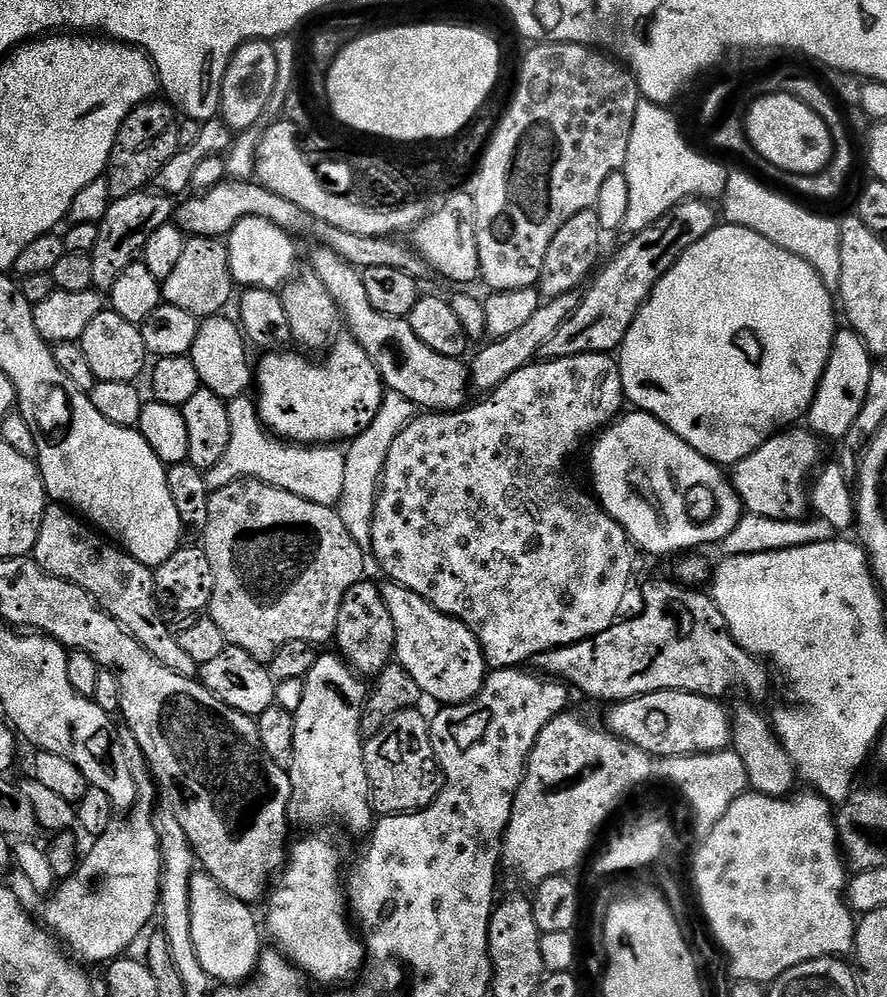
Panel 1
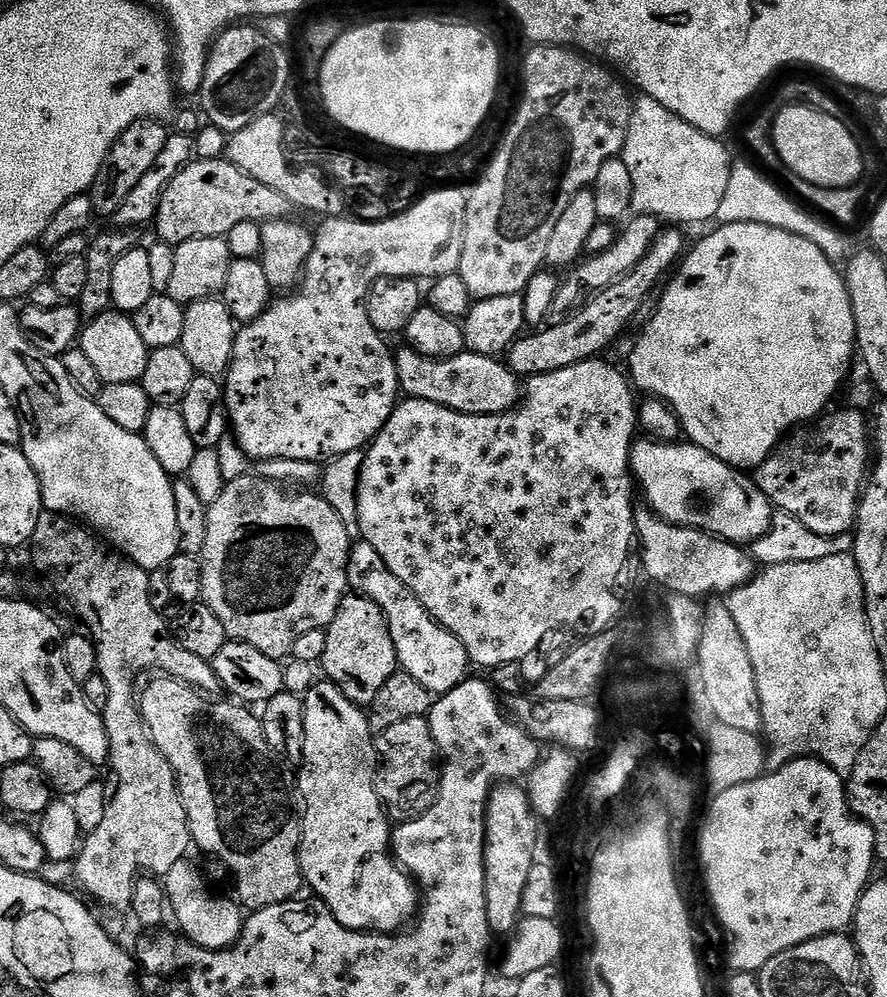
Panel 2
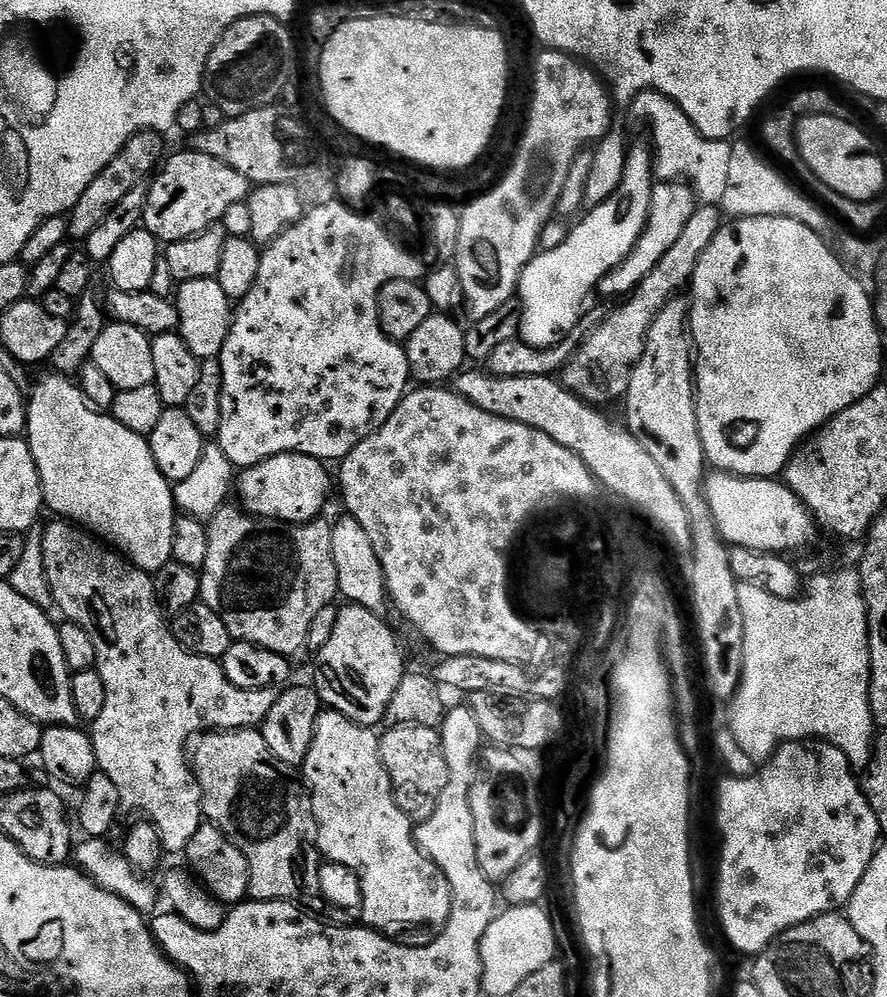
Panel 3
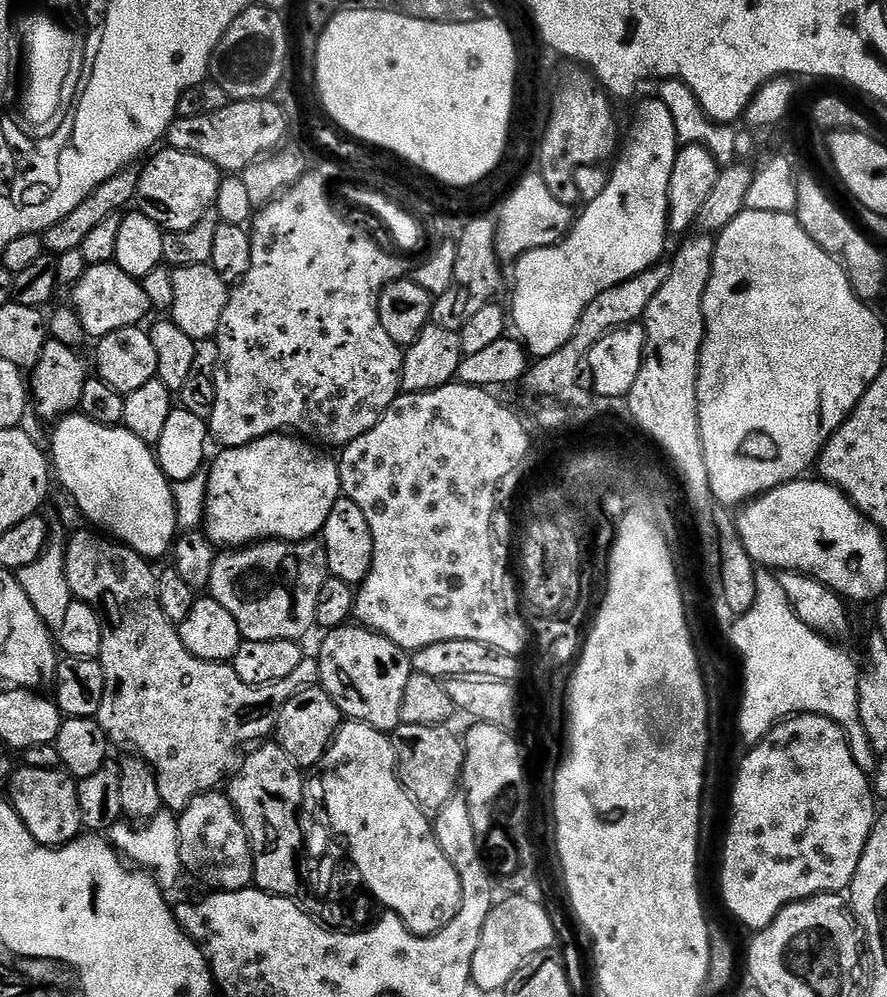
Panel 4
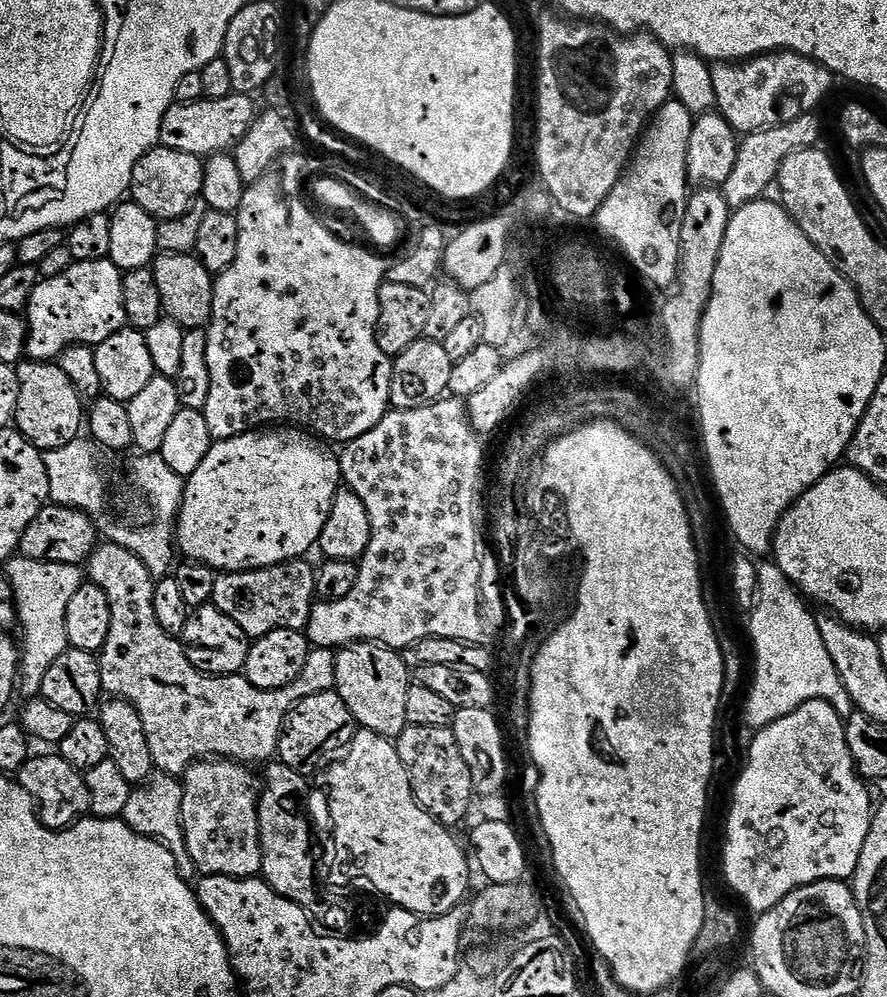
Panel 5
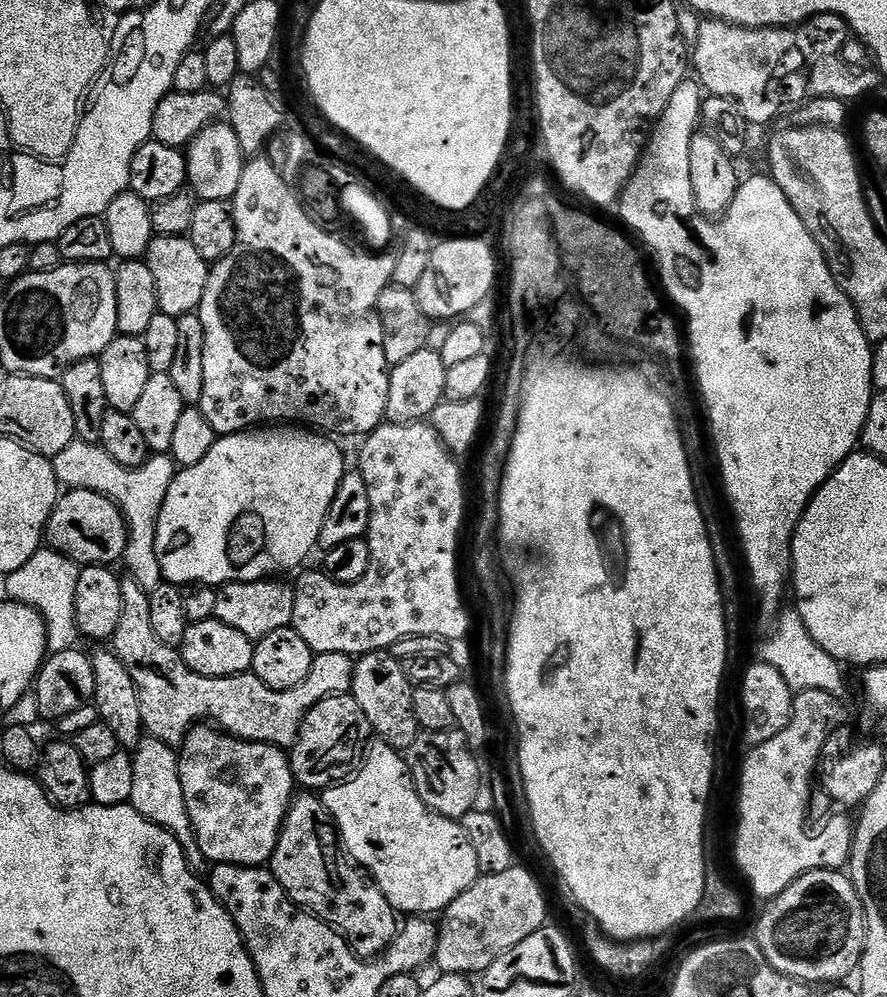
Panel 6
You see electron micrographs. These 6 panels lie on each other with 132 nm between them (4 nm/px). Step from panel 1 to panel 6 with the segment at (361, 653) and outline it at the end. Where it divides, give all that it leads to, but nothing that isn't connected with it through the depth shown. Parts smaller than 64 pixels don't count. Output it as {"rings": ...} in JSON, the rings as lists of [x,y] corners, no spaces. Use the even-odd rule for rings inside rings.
{"rings":[[[391,651],[371,652],[356,660],[350,695],[356,699],[358,706],[362,706],[362,714],[366,714],[373,733],[397,750],[408,749],[422,731],[414,718],[413,687],[403,663],[394,659]]]}

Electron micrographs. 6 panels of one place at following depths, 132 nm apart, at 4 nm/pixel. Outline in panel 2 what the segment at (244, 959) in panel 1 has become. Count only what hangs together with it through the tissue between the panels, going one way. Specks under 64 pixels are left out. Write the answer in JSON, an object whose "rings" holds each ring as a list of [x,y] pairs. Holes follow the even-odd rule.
{"rings":[[[192,858],[174,862],[174,866],[170,866],[168,873],[162,877],[162,883],[164,892],[168,895],[171,915],[172,912],[176,915],[181,928],[179,931],[187,939],[210,950],[222,950],[235,944],[236,939],[240,937],[240,931],[244,928],[245,913],[235,899],[227,900],[226,897],[212,892],[213,885],[209,883],[202,868],[199,868]]]}

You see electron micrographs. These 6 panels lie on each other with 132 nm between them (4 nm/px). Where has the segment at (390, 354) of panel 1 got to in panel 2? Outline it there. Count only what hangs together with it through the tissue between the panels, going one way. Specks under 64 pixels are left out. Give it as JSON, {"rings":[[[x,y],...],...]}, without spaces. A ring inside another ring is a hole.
{"rings":[[[410,346],[395,353],[401,393],[405,397],[426,402],[438,402],[462,414],[501,416],[517,407],[522,400],[521,377],[508,369],[503,359],[463,351],[454,358],[439,360],[423,356]]]}

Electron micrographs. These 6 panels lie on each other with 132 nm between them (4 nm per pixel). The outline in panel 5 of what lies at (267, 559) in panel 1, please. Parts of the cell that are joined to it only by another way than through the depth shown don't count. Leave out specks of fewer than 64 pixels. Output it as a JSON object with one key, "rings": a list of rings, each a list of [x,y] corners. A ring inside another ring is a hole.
{"rings":[[[307,559],[287,560],[285,564],[275,564],[269,568],[255,568],[249,572],[225,572],[217,575],[214,582],[214,594],[210,603],[226,618],[234,618],[238,626],[250,638],[270,634],[270,630],[298,630],[304,632],[308,626],[308,619],[312,613],[312,606],[316,600],[316,568],[308,565]]]}

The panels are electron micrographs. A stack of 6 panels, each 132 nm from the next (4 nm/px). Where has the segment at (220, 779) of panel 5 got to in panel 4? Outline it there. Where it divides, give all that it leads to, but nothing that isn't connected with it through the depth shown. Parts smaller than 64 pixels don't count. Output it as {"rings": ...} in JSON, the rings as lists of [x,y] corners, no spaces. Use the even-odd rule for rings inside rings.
{"rings":[[[223,791],[203,792],[179,813],[182,869],[212,892],[237,892],[253,883],[256,871],[252,847],[236,807]]]}

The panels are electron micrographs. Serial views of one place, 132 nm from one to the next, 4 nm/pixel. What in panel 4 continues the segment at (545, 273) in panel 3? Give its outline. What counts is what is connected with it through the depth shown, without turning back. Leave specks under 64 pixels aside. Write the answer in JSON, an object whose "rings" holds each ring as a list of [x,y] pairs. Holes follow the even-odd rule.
{"rings":[[[658,98],[644,100],[636,108],[628,141],[623,141],[619,149],[619,159],[628,160],[620,164],[608,178],[608,188],[598,194],[598,198],[587,201],[584,213],[579,213],[569,233],[551,248],[535,248],[515,261],[516,277],[512,280],[512,308],[510,304],[510,324],[521,344],[533,357],[554,354],[562,349],[575,334],[575,328],[594,299],[611,291],[615,285],[644,273],[663,259],[666,248],[666,234],[669,235],[669,186],[670,174],[674,170],[674,158],[682,145],[674,130],[674,117],[666,102]]]}

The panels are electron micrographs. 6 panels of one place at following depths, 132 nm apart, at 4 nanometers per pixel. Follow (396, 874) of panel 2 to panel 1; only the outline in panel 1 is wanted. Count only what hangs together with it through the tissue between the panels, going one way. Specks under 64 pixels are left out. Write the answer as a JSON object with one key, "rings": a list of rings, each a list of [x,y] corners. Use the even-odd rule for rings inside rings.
{"rings":[[[339,654],[317,655],[310,674],[303,679],[304,697],[302,706],[294,713],[294,758],[288,768],[292,783],[292,806],[294,820],[300,824],[324,824],[328,816],[333,816],[340,824],[345,824],[352,832],[367,833],[374,824],[372,787],[366,774],[364,745],[366,737],[360,732],[360,719],[364,713],[366,684]]]}

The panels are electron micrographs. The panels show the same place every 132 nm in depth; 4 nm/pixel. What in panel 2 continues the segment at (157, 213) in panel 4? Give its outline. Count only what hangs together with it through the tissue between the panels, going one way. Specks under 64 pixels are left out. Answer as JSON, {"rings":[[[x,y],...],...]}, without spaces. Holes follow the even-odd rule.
{"rings":[[[196,158],[178,174],[174,174],[170,186],[166,186],[158,206],[154,229],[163,243],[175,246],[190,242],[190,238],[227,237],[228,232],[238,226],[238,222],[252,220],[263,225],[269,220],[291,217],[293,212],[291,202],[282,198],[274,186],[265,186],[258,182],[258,178],[250,178],[250,174],[238,170],[238,166],[228,159]]]}

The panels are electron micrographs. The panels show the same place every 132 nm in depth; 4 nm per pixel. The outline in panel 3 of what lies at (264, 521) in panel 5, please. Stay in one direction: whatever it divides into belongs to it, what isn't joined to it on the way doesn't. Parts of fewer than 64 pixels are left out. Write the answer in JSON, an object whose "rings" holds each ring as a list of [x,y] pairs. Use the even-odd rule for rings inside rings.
{"rings":[[[287,452],[266,458],[254,466],[243,469],[235,477],[234,492],[243,511],[261,520],[280,520],[283,524],[305,524],[317,519],[328,500],[328,491],[334,480],[328,477],[325,461],[316,460],[301,452]]]}

